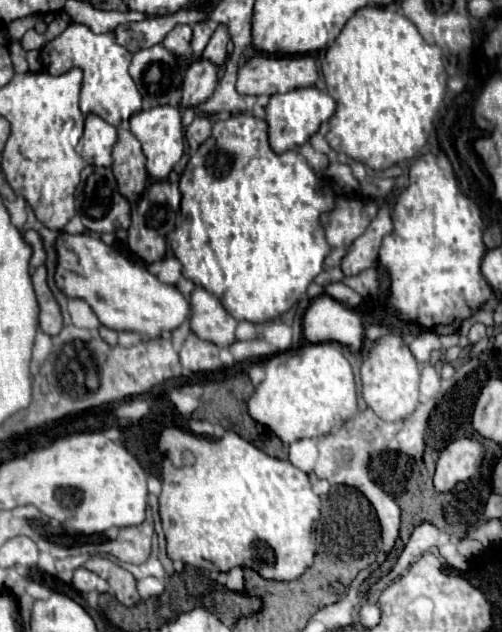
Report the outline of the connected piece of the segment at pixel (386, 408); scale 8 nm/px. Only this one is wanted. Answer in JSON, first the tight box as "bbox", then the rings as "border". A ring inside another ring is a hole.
{"bbox":[361,336,419,422],"border":[[[385,336],[381,342],[369,352],[361,366],[361,382],[363,382],[363,400],[367,406],[387,422],[405,420],[415,412],[419,404],[419,364],[411,354],[409,346],[401,340],[401,336]]]}

